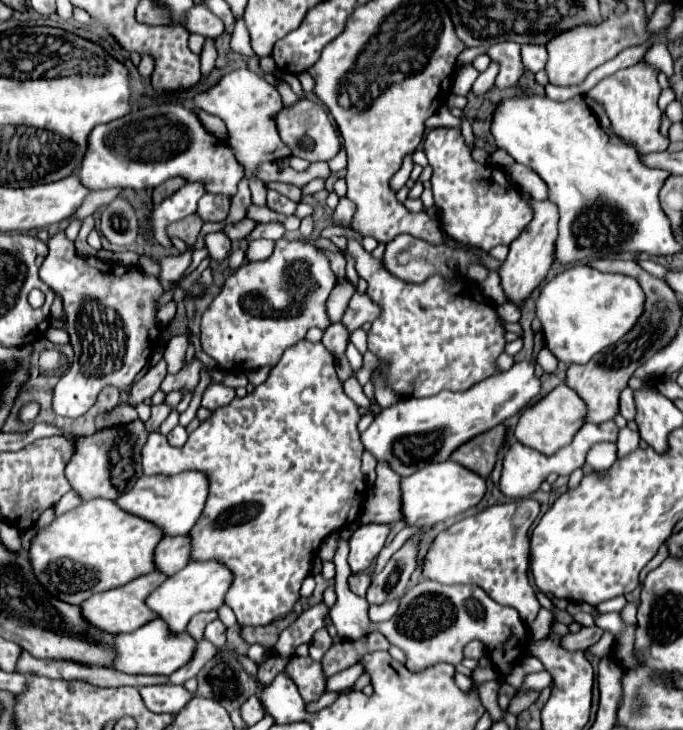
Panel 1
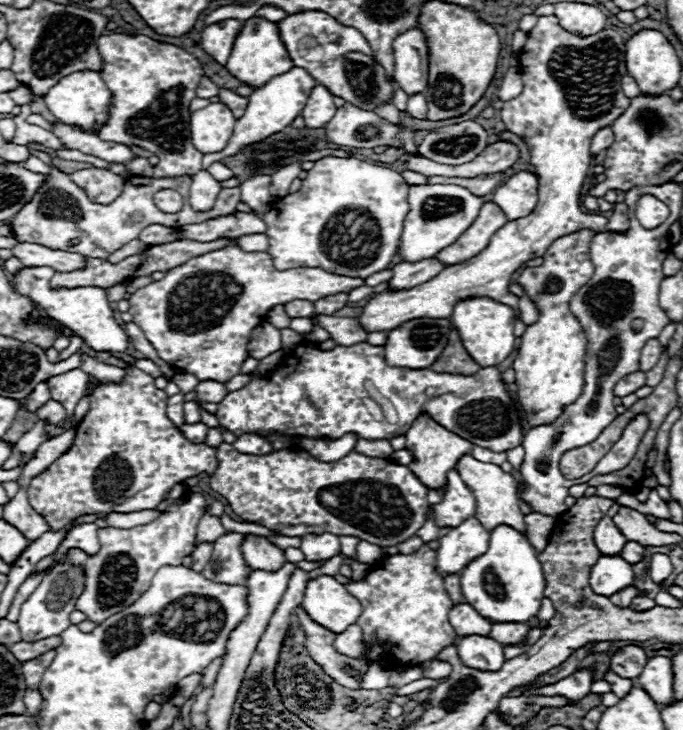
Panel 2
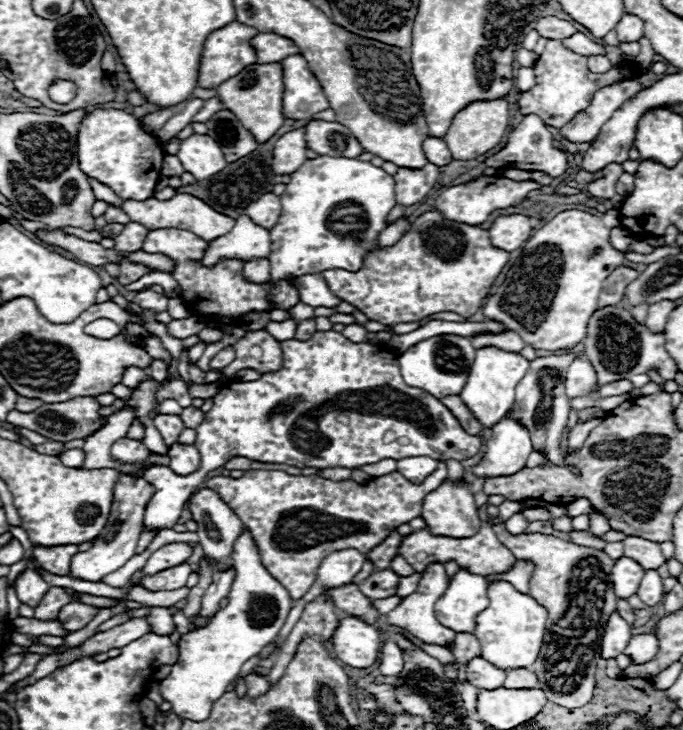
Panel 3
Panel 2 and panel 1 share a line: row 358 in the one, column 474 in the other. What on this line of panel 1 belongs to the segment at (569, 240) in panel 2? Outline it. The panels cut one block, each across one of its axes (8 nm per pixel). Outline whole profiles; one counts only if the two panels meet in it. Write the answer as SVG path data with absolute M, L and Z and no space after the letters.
M522 498L510 504L488 506L482 512L452 524L438 534L428 548L424 556L424 578L442 584L480 586L498 604L516 608L520 618L530 624L540 612L540 602L528 582L528 530L538 512L540 506L534 498Z

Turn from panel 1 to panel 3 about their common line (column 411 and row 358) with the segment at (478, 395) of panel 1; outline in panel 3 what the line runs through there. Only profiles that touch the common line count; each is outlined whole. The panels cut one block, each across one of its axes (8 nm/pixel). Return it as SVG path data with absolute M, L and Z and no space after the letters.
M434 336L430 340L422 340L414 344L408 352L398 356L400 374L408 386L422 388L428 394L442 400L444 396L458 396L468 382L468 372L472 368L476 350L468 338L462 336Z

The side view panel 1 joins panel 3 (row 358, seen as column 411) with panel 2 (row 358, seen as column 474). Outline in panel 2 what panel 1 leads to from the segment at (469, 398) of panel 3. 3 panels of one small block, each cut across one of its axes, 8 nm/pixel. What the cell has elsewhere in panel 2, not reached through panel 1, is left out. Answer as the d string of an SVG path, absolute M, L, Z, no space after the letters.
M474 296L456 302L454 312L450 316L452 324L460 332L460 338L464 340L466 352L482 366L496 366L502 360L508 358L508 354L516 348L516 336L514 336L514 312L510 306L496 302L488 296Z

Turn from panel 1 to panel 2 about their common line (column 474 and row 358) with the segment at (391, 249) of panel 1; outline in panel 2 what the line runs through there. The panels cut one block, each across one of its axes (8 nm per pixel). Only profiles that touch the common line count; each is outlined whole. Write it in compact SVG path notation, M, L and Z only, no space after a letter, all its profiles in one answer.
M262 322L258 328L252 330L250 342L248 342L248 354L256 360L262 360L266 356L270 356L272 352L278 352L282 348L282 340L280 340L280 330L276 326L272 326L270 322Z

